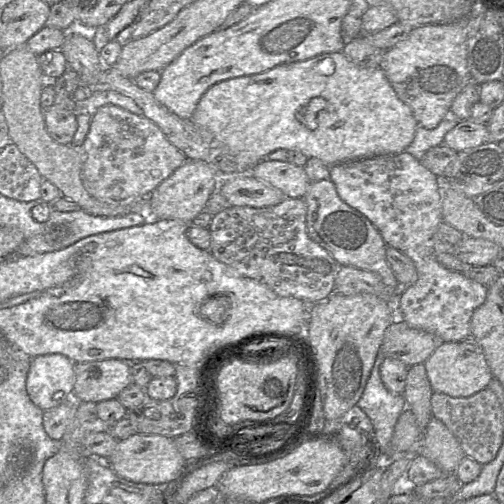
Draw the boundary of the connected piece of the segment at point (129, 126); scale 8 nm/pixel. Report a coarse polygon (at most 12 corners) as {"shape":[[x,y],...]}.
{"shape":[[94,109],[82,183],[148,197],[186,161],[153,121]]}

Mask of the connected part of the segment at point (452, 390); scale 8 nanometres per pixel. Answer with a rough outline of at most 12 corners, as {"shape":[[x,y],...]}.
{"shape":[[473,337],[440,342],[423,364],[432,391],[469,397],[493,377]]}

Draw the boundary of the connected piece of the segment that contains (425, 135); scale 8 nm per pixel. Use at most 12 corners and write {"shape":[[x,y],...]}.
{"shape":[[450,110],[434,129],[418,125],[404,152],[421,161],[460,120]]}

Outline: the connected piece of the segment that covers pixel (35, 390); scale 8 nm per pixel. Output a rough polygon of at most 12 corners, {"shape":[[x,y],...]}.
{"shape":[[32,358],[26,379],[42,411],[72,399],[75,364]]}

